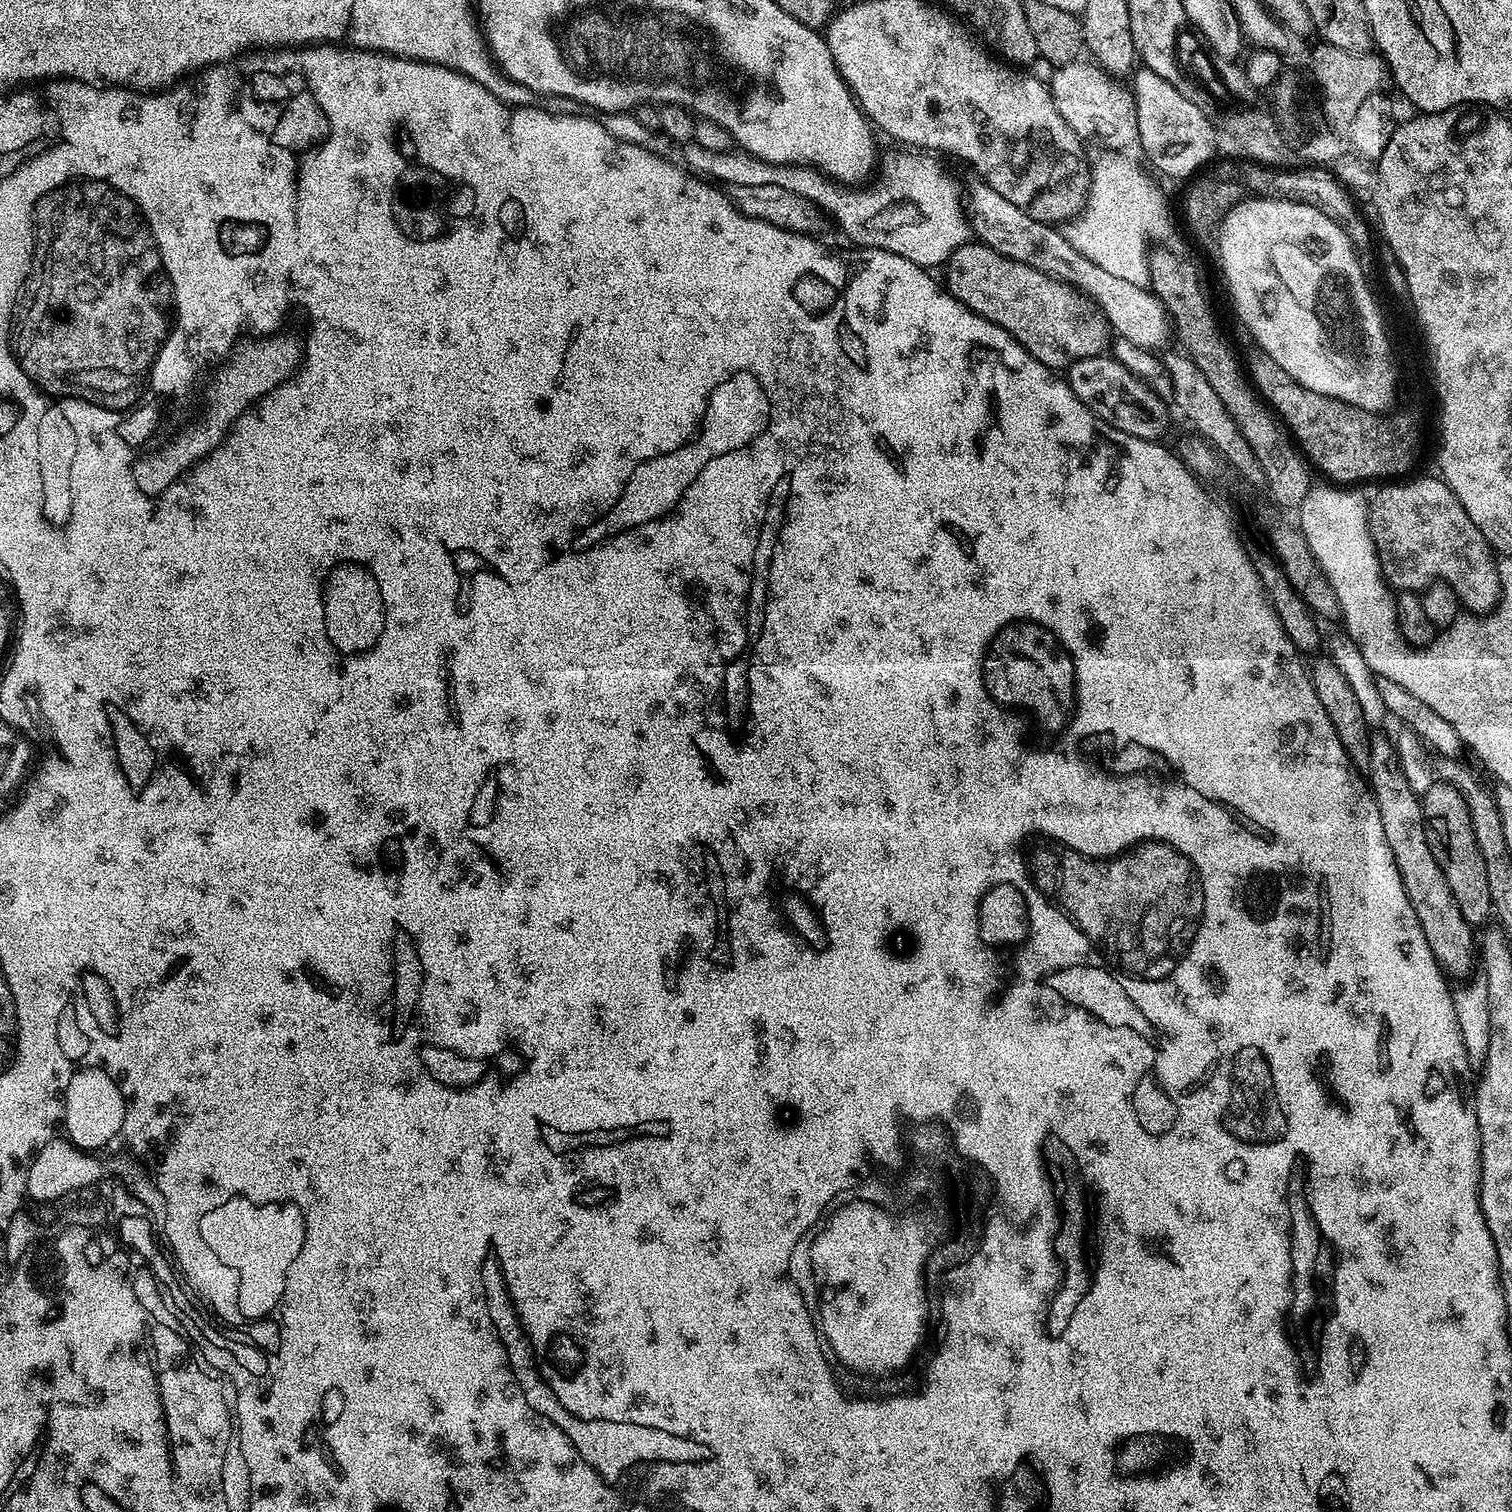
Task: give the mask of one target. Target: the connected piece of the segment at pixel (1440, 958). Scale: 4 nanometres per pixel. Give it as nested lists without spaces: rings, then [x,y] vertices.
[[[1391,743],[1372,745],[1370,787],[1378,814],[1382,814],[1382,830],[1386,830],[1386,842],[1390,842],[1390,854],[1394,854],[1406,898],[1410,898],[1410,906],[1414,906],[1414,914],[1422,926],[1422,934],[1426,934],[1430,950],[1443,969],[1464,967],[1474,956],[1474,928],[1462,918],[1462,912],[1454,902],[1454,893],[1450,891],[1450,882],[1446,882],[1446,874],[1442,874],[1442,866],[1438,866],[1430,842],[1426,842],[1428,827],[1424,825],[1424,805],[1400,773]]]

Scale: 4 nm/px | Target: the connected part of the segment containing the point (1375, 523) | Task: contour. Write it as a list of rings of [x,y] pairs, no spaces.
[[[1433,476],[1385,483],[1377,487],[1380,489],[1373,494],[1372,500],[1370,496],[1367,501],[1368,529],[1380,559],[1380,572],[1397,593],[1420,594],[1439,582],[1452,588],[1454,594],[1460,599],[1461,605],[1469,613],[1491,613],[1499,604],[1502,595],[1500,569],[1494,549],[1482,534],[1482,530],[1478,530],[1478,526],[1470,522],[1470,516],[1466,514],[1466,510],[1462,510],[1462,502],[1458,502],[1454,493],[1444,485],[1443,479]]]

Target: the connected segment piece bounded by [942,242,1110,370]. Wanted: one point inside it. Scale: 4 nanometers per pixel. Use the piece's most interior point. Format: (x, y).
(1056, 325)

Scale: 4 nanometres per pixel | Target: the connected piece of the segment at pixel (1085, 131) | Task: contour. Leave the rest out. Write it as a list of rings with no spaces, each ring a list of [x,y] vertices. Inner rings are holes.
[[[1080,63],[1061,64],[1050,77],[1058,114],[1066,118],[1066,126],[1070,126],[1070,130],[1074,130],[1074,134],[1078,134],[1081,140],[1097,140],[1104,150],[1128,150],[1124,148],[1135,145],[1140,138],[1136,97],[1123,83],[1115,82],[1097,63]]]

